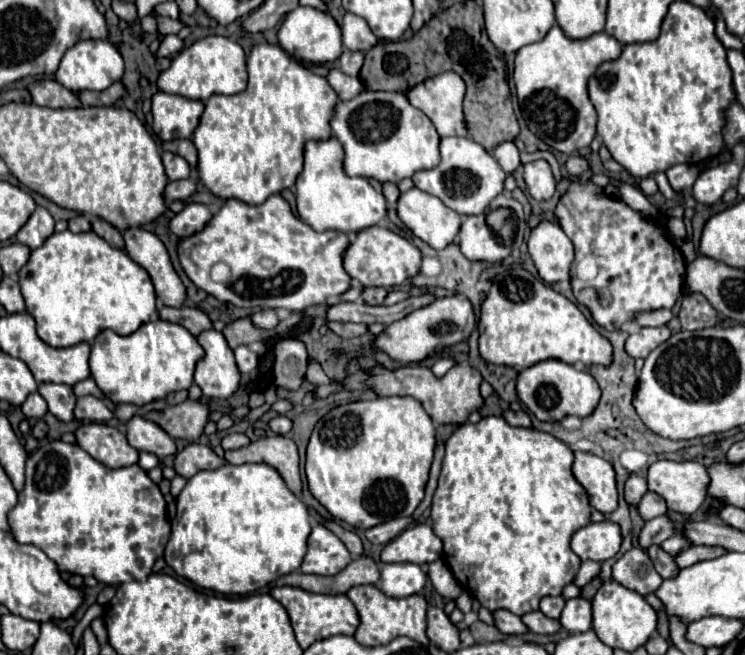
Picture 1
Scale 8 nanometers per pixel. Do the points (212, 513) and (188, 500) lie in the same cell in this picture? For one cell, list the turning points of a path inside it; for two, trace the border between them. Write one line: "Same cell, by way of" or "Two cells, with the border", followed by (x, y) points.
Same cell, by way of (199, 505)

